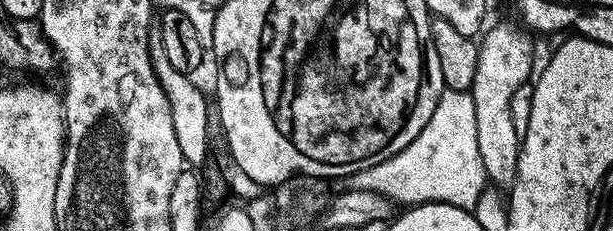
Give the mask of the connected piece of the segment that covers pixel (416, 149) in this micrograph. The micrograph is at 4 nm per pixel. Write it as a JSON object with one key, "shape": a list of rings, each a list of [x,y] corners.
{"shape":[[[445,90],[440,94],[438,105],[434,105],[434,113],[430,113],[430,121],[422,125],[422,133],[406,145],[397,155],[392,155],[378,165],[370,165],[370,169],[362,169],[351,176],[350,187],[354,190],[373,190],[376,194],[399,205],[443,205],[457,207],[466,213],[475,212],[478,199],[482,197],[486,186],[486,176],[482,157],[478,153],[478,124],[474,118],[474,97],[467,91]]]}

